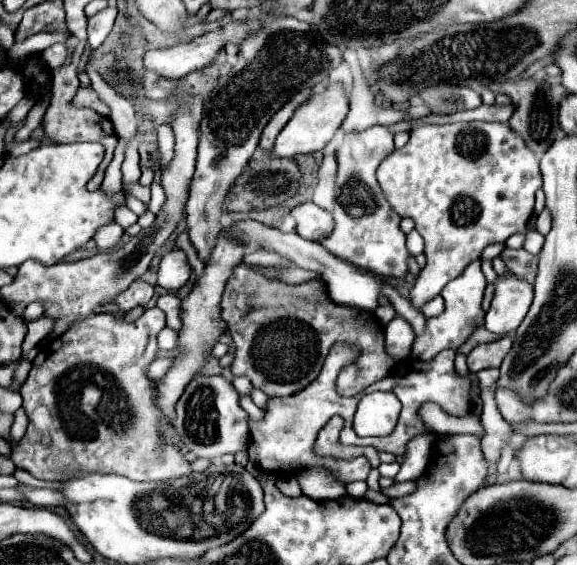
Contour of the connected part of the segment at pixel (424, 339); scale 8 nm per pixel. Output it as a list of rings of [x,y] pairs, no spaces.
[[[474,261],[472,265],[468,265],[462,271],[462,275],[452,279],[440,293],[444,297],[446,309],[436,317],[436,321],[426,321],[424,333],[418,335],[414,341],[412,357],[414,359],[432,359],[442,349],[458,349],[458,345],[462,345],[472,335],[472,331],[484,323],[484,311],[480,307],[484,287],[486,287],[486,279],[480,271],[480,261]]]

